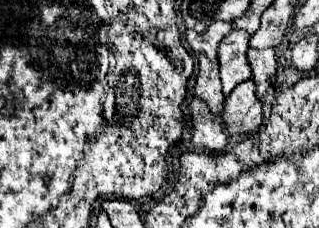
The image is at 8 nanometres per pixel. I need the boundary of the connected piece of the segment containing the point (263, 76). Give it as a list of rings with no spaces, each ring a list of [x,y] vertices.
[[[249,50],[249,64],[253,70],[253,82],[257,84],[257,96],[263,98],[267,88],[273,86],[277,72],[277,56],[275,50]]]

